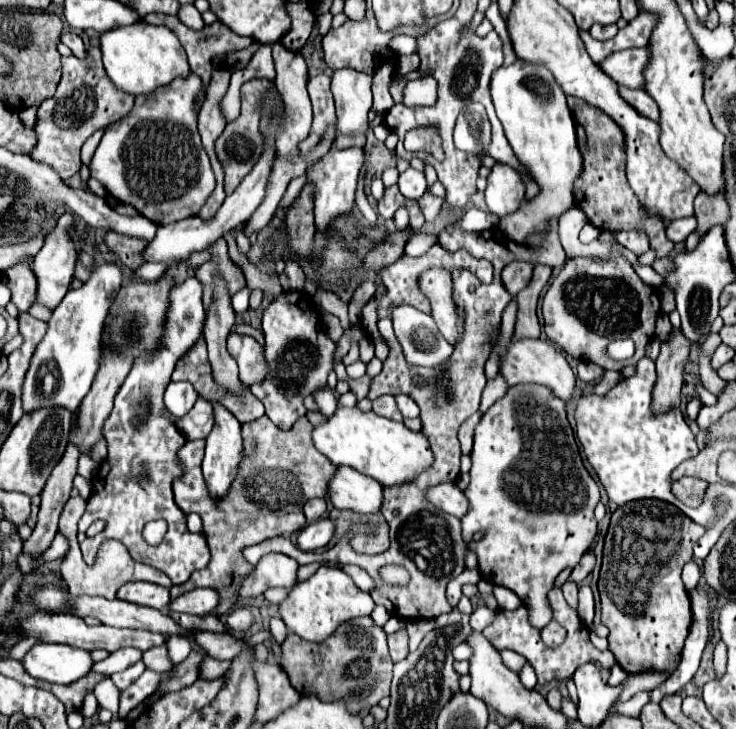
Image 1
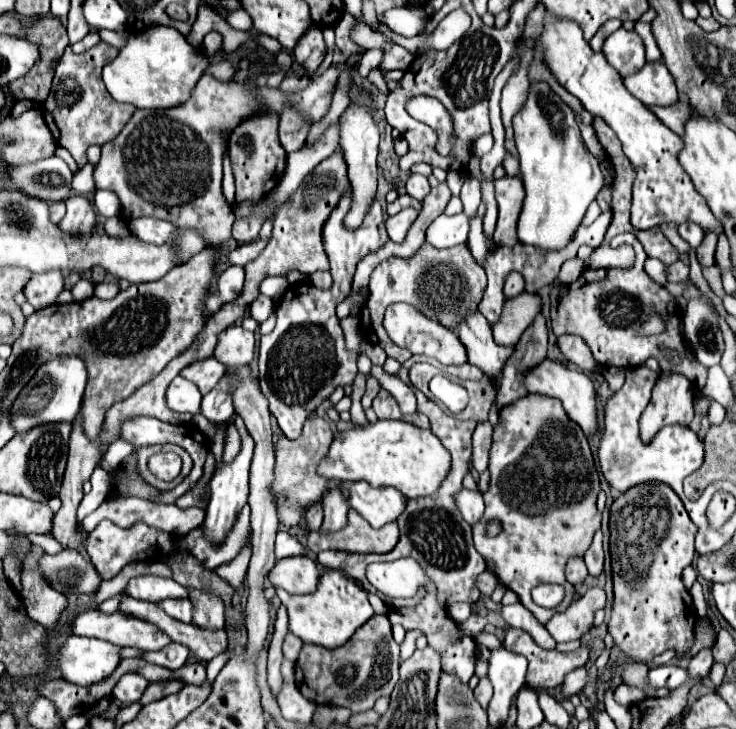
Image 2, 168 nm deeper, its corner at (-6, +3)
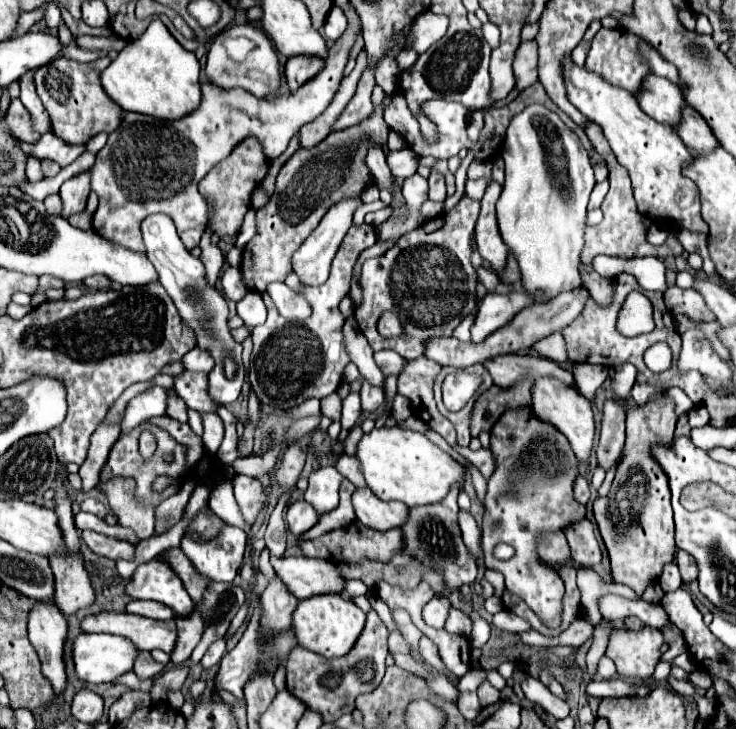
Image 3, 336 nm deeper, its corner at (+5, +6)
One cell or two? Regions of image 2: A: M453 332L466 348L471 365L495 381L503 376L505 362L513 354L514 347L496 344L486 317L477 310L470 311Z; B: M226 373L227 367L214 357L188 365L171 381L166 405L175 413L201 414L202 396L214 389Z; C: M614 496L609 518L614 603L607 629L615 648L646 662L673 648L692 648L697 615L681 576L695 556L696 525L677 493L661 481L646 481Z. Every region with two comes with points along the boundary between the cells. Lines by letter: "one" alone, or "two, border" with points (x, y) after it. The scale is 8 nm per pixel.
A: one
B: two, border (178, 374), (191, 380), (202, 395)
C: one

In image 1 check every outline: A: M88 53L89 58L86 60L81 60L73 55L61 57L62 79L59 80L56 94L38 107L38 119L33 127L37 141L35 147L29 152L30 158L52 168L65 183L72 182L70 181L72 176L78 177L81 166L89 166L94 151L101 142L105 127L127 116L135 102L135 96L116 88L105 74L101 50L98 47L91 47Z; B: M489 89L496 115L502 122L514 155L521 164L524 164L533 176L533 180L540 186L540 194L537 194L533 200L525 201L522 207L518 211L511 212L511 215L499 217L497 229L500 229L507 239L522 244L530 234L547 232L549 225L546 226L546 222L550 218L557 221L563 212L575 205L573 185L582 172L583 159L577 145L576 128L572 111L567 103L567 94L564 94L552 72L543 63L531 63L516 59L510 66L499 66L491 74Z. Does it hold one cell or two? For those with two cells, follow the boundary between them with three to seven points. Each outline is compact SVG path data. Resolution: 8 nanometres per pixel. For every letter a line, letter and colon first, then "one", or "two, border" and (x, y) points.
A: two, border (104, 127), (99, 128), (81, 146), (80, 160), (82, 165)
B: one

